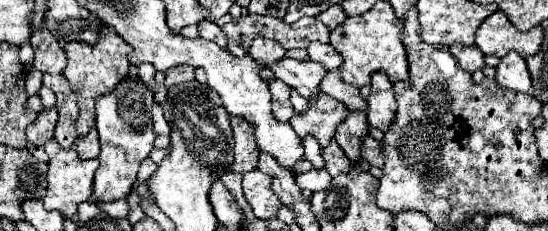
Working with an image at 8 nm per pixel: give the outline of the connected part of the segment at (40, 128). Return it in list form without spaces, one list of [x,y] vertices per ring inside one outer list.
[[[53,107],[53,109],[39,111],[37,119],[27,127],[27,149],[39,161],[47,161],[47,153],[45,153],[43,145],[49,139],[53,139],[55,123],[57,123],[57,109]]]

